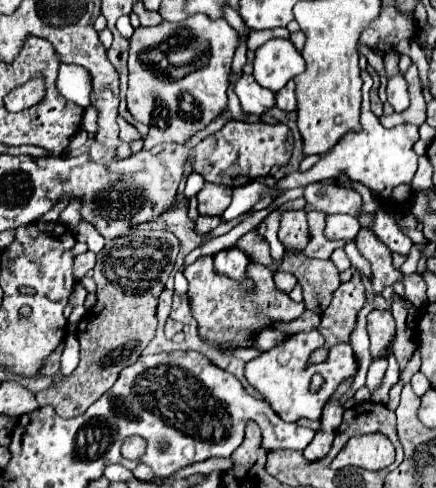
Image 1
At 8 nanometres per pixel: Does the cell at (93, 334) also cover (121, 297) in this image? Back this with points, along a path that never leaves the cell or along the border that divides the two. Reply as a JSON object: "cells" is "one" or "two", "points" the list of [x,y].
{"cells":"one","points":[[108,315]]}

